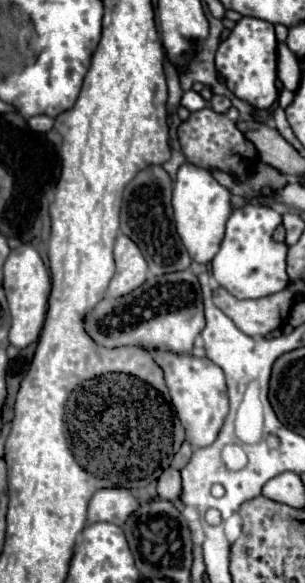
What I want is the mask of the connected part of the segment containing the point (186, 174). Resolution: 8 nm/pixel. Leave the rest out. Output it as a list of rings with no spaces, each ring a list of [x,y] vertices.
[[[184,164],[178,170],[178,178],[174,182],[174,192],[172,192],[172,206],[174,206],[174,222],[176,222],[176,232],[190,252],[190,258],[200,264],[208,264],[224,238],[224,224],[232,212],[230,208],[230,192],[220,186],[214,176],[202,168]]]

